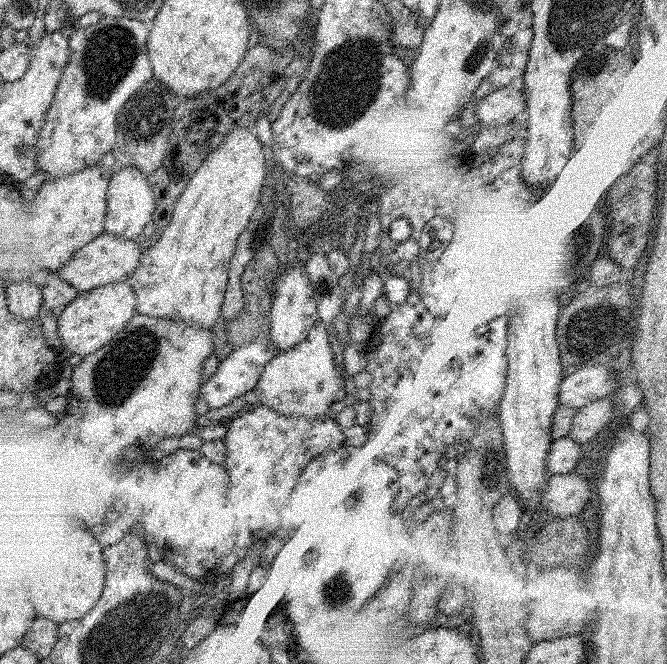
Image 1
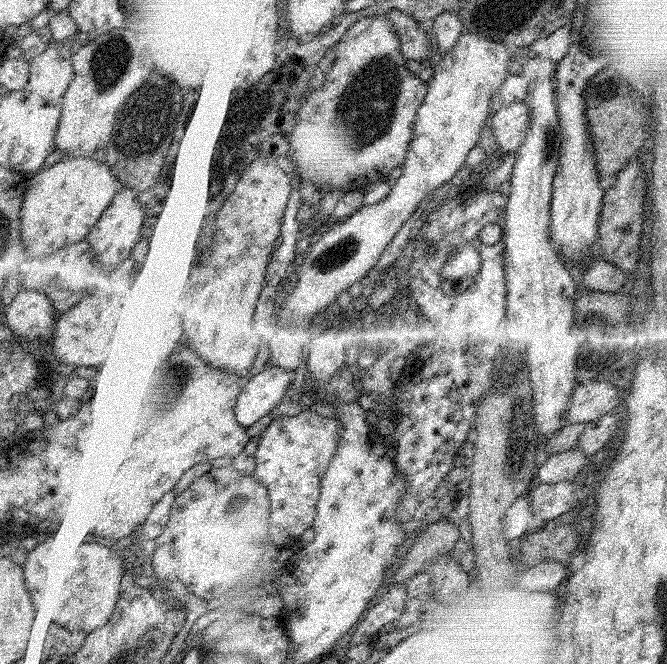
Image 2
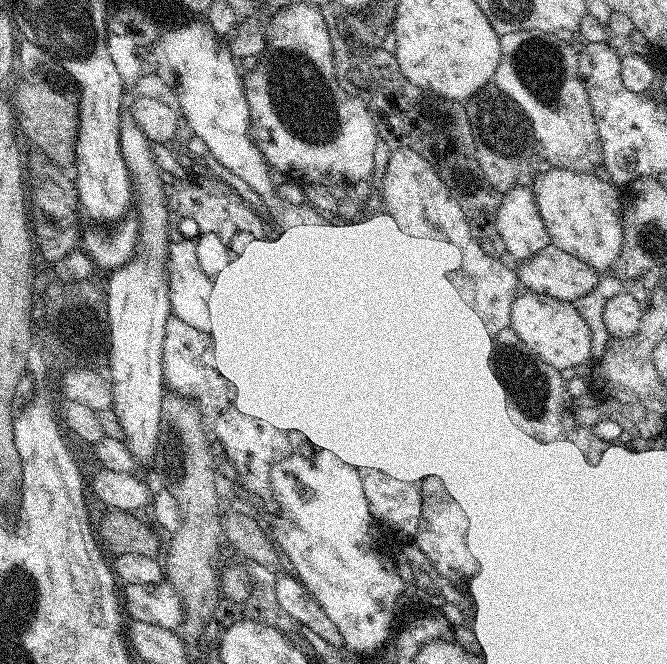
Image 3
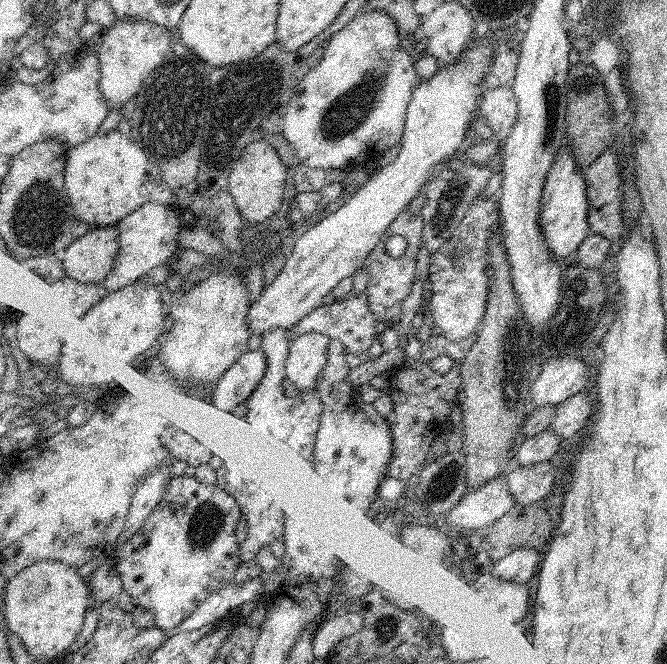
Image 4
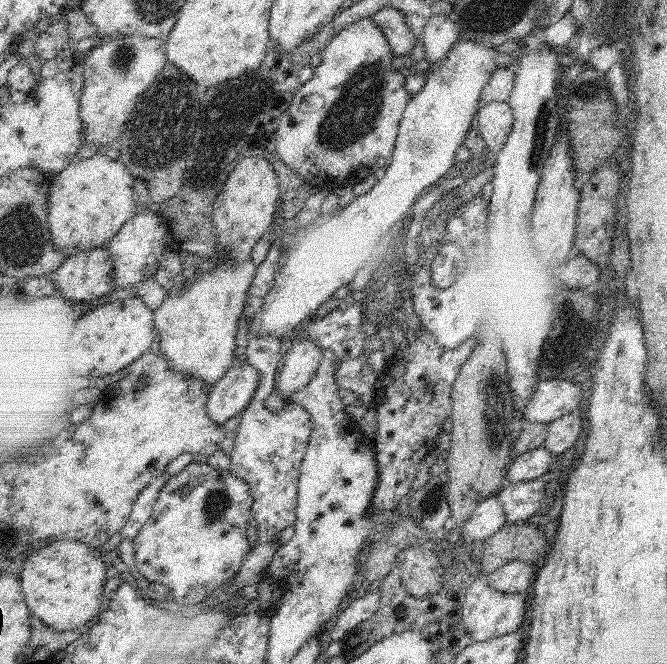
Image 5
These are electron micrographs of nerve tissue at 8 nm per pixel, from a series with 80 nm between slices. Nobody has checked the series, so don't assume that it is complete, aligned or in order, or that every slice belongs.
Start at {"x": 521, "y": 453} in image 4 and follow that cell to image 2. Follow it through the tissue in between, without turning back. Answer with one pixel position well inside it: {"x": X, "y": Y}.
{"x": 564, "y": 468}

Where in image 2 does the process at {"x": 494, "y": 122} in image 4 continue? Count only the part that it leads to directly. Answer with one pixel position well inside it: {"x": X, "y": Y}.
{"x": 512, "y": 125}

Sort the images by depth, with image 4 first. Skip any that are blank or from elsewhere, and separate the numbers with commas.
4, 5, 2, 3, 1

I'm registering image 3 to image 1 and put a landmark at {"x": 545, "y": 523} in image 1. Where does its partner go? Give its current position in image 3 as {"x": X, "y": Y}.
{"x": 129, "y": 512}

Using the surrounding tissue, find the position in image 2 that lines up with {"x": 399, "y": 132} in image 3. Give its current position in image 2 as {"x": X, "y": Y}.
{"x": 274, "y": 136}

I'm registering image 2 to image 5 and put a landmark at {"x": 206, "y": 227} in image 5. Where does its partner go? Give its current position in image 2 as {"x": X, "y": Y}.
{"x": 216, "y": 232}

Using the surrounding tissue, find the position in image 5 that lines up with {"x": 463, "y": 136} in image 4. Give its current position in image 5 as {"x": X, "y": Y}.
{"x": 451, "y": 152}

